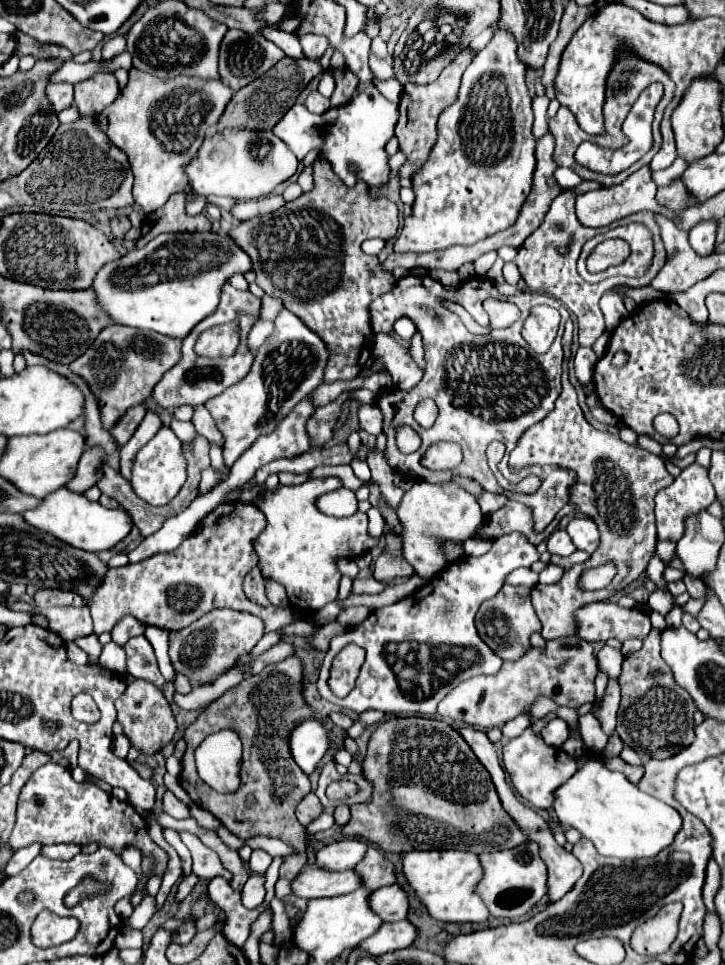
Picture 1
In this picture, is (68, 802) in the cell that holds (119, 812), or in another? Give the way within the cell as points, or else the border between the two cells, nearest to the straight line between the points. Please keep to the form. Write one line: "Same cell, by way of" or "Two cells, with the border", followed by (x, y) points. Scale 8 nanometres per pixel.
Same cell, by way of (98, 810), (86, 800)

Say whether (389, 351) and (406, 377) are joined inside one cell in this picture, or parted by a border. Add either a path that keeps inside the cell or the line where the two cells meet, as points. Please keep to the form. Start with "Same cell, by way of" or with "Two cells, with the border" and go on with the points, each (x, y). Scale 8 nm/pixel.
Same cell, by way of (394, 365)

